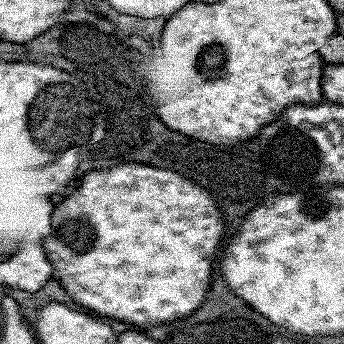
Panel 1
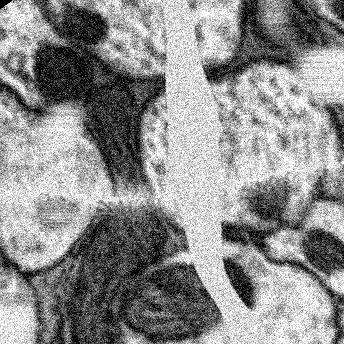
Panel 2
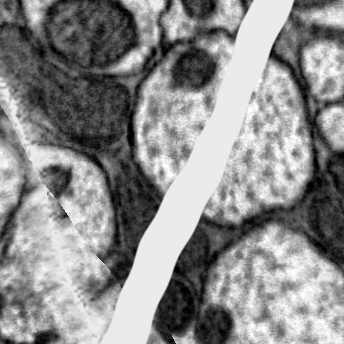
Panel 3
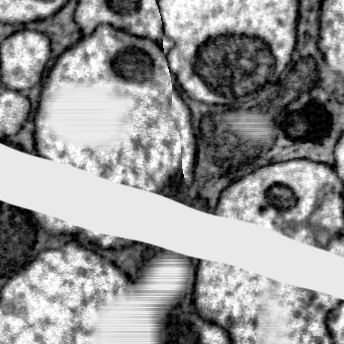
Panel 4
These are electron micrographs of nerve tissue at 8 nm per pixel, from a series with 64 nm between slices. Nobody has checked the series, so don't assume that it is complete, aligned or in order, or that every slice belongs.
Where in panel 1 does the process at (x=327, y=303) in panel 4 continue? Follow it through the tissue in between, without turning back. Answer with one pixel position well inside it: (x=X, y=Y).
(x=246, y=64)

